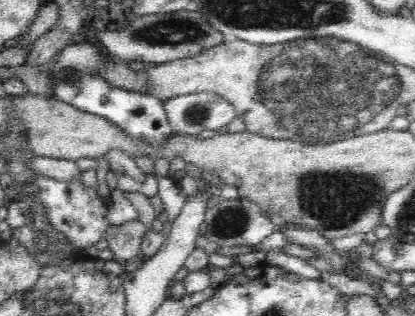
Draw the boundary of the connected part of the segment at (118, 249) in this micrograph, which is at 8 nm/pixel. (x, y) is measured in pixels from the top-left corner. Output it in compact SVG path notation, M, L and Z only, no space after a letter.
M139 220L111 225L105 235L109 250L119 263L128 267L136 264L136 256L142 254L140 246L148 230Z

